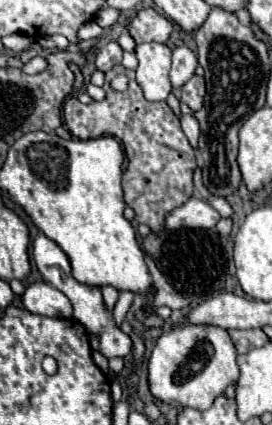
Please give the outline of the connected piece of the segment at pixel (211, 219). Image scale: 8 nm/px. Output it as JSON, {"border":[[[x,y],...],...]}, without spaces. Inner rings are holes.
{"border":[[[192,196],[184,206],[170,212],[166,218],[166,228],[202,228],[212,230],[220,220],[220,214],[202,198]]]}

